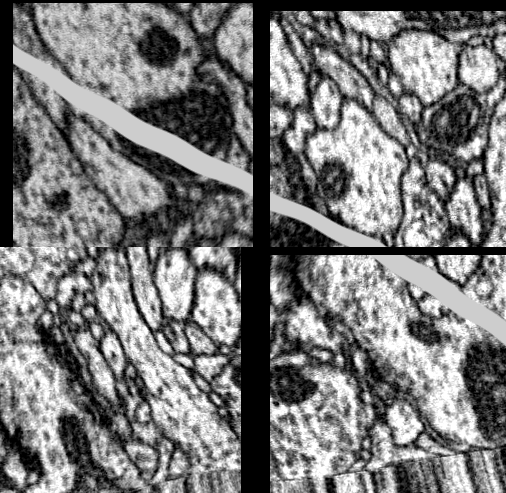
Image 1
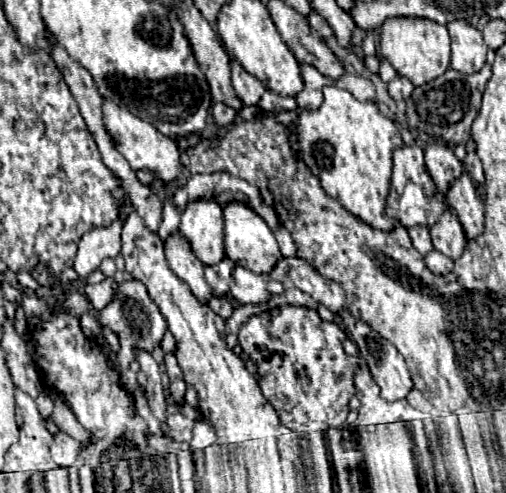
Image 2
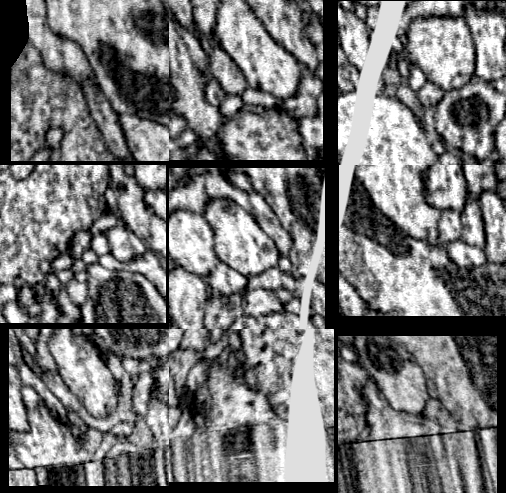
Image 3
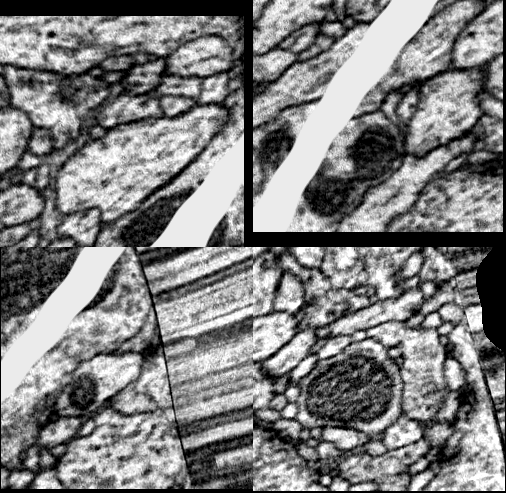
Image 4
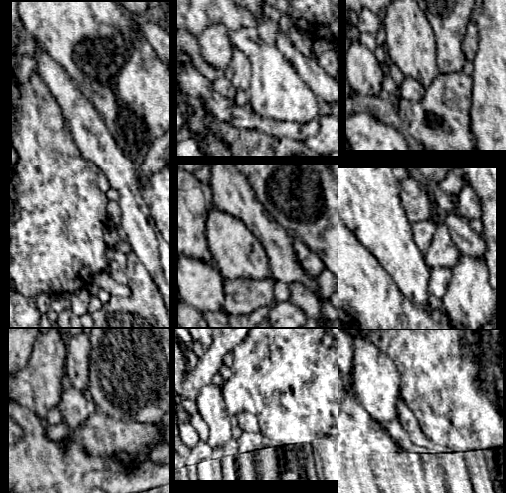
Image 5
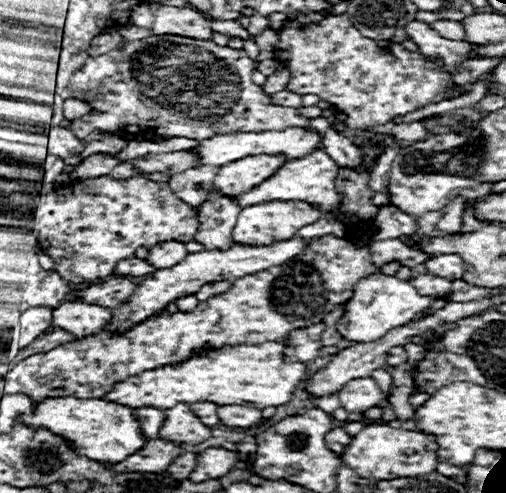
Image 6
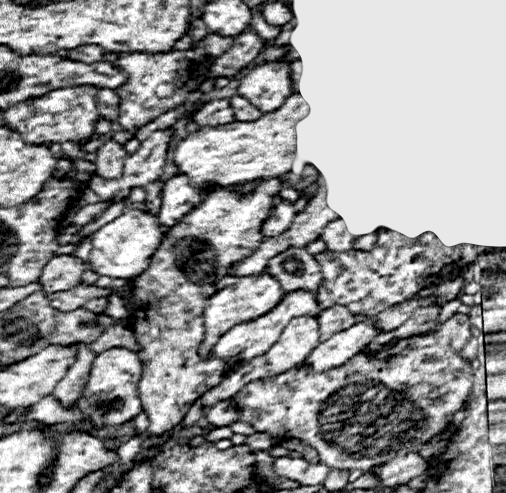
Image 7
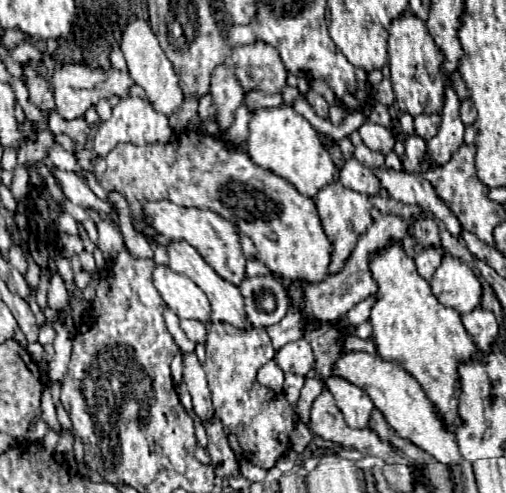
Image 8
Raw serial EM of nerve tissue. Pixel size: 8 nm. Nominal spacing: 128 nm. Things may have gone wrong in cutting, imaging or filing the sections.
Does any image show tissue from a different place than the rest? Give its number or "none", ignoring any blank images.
none

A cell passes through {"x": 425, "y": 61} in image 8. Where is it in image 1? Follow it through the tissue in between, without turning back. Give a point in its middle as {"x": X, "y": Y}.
{"x": 427, "y": 64}

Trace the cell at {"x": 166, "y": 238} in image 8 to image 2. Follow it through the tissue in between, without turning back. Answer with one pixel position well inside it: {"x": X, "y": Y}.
{"x": 249, "y": 241}

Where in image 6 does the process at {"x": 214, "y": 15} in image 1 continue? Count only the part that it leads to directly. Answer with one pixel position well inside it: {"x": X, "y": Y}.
{"x": 450, "y": 267}

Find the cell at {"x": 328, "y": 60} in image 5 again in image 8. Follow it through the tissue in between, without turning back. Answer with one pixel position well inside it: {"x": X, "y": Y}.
{"x": 320, "y": 106}

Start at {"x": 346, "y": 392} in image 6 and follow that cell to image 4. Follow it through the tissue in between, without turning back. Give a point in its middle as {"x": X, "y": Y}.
{"x": 20, "y": 203}

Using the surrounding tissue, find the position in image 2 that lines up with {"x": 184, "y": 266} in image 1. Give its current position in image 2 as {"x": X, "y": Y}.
{"x": 214, "y": 206}

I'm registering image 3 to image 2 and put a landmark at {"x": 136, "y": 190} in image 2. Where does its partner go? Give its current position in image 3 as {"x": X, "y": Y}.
{"x": 126, "y": 185}

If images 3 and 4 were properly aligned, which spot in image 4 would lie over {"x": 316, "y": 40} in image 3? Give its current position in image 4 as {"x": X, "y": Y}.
{"x": 14, "y": 237}

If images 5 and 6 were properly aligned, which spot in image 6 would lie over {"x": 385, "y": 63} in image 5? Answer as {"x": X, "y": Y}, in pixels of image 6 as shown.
{"x": 373, "y": 414}

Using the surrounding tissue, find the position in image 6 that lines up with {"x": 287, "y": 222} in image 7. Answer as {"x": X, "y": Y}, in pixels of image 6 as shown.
{"x": 205, "y": 289}

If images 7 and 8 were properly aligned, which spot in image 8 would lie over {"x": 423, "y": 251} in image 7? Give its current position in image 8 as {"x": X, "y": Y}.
{"x": 261, "y": 429}

